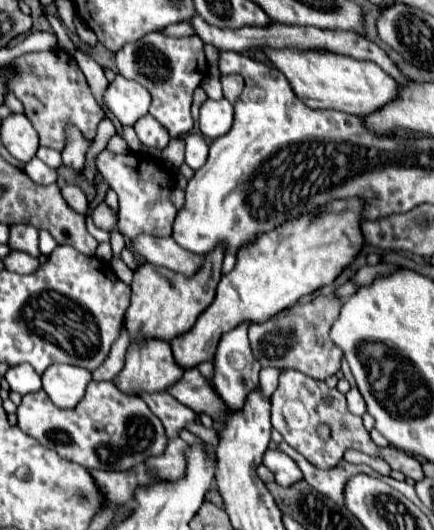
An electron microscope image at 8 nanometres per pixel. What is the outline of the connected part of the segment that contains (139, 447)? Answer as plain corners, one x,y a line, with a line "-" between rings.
96,380
88,384
80,404
70,410
56,408
44,390
22,396
22,404
18,406
18,428
34,436
42,446
54,450
58,456
96,470
134,468
148,456
162,454
168,440
160,418
154,416
138,396
124,396
114,382

